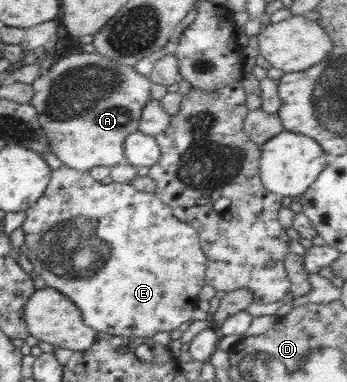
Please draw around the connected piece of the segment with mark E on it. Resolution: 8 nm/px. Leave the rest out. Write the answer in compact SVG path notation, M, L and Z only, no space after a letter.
M60 166L51 171L50 183L46 186L42 197L34 203L26 212L24 224L21 228L25 234L25 243L28 248L27 258L32 263L35 272L40 276L47 287L56 289L81 311L83 322L98 332L112 334L122 338L152 337L158 331L172 331L183 329L192 320L192 312L198 307L199 293L206 284L206 271L208 259L198 238L196 229L179 221L172 214L170 206L154 193L138 191L130 183L111 182L102 184L94 180L89 172L82 172L68 166Z

